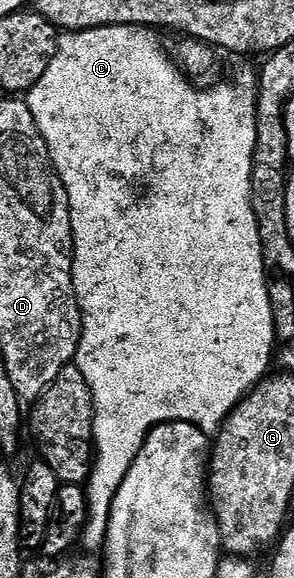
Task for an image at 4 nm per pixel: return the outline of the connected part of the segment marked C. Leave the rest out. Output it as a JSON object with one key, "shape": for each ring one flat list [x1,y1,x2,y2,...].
{"shape":[[112,25,111,27,99,27,98,29,79,31,78,33,62,32,57,43,55,59,51,59,51,67,47,67,47,71,43,71,43,79,39,79,39,83,35,83,35,87,31,87,27,94,29,110,31,111,31,115,35,115,35,123,47,143,49,154,53,160,54,167,57,168,59,179,63,179,63,187,67,187,67,199,71,207,73,286,75,287,77,302,81,308,81,342,77,348,75,363,79,367,79,371,83,371,83,379,87,379,87,383,93,392,93,443,95,446,93,474,90,475,87,482,89,522,85,528,84,535,80,539,80,544,82,546,86,545,89,549,97,550,100,550,105,544,105,536,109,530,109,512,113,506,115,495,119,491,123,479,127,479,127,471,131,471,131,463,135,463,135,455,139,455,139,451,143,447,147,435,157,425,163,425,168,421,186,421,195,427,199,427,207,434,216,434,221,426,225,424,226,419,232,415,233,409,261,384,263,378,270,372,269,360,272,357,274,360,275,357,275,349,273,353,275,334,273,332,273,308,271,307,271,299,269,298,269,279,265,275,261,236,259,235,259,227,257,226,255,211,251,203,251,163,255,155,255,141,257,139,257,86,251,80,250,82,237,81,233,86,217,83,212,87,198,87,185,76,184,72,179,68,178,62,170,54,170,58,165,54,165,49,161,46,161,41,157,37,160,36,154,30,140,29,138,25]]}

